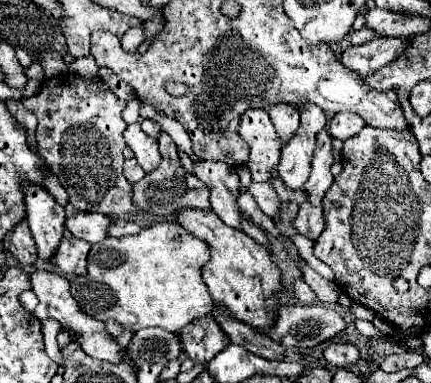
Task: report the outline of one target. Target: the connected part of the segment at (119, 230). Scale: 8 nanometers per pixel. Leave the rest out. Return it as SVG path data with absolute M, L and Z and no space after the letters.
M116 219L110 227L108 227L108 235L110 237L124 237L130 233L138 233L140 225L136 225L134 221L124 221L124 219Z

